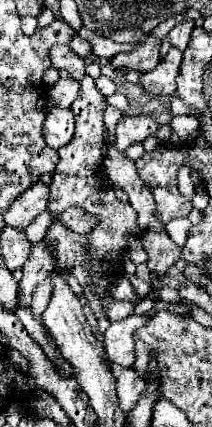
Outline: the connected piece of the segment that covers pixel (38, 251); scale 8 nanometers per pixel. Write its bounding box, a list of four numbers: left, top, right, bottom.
[19,240,55,308]

